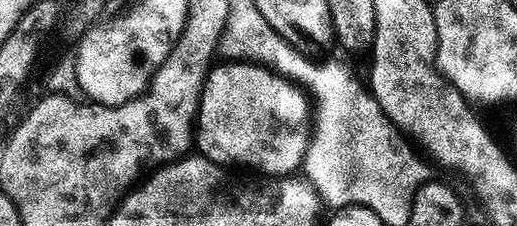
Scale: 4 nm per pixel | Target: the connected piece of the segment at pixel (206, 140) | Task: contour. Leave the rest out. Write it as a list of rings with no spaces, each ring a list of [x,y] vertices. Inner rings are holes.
[[[235,61],[230,62],[230,70],[222,70],[219,65],[214,68],[218,74],[212,74],[212,78],[207,73],[210,86],[202,85],[206,98],[199,98],[198,102],[196,132],[202,135],[202,146],[197,153],[206,150],[204,158],[212,154],[210,162],[217,162],[219,158],[248,158],[248,142],[264,142],[264,126],[280,126],[280,90],[286,82],[278,82],[279,73],[270,78],[274,70],[260,64],[254,70],[246,70],[246,63]]]

